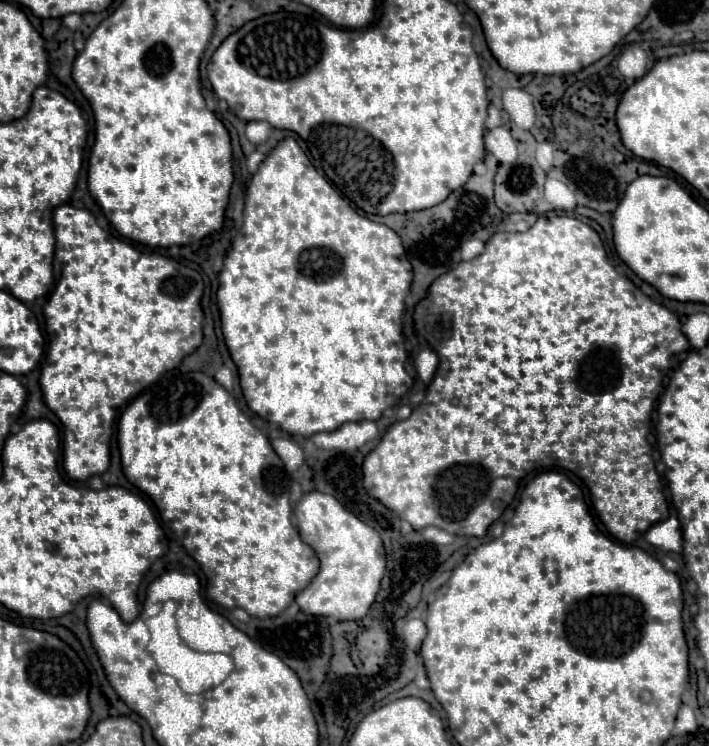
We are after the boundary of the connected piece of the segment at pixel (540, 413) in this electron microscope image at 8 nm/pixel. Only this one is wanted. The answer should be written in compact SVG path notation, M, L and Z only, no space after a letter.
M540 216L536 224L528 232L498 232L494 234L486 250L474 260L460 262L448 274L436 278L430 286L428 298L416 310L416 332L424 334L428 342L434 346L438 358L442 360L434 380L428 386L428 394L424 402L412 412L412 416L404 422L392 424L382 436L380 444L366 456L362 472L364 472L364 488L374 498L378 498L386 508L394 510L400 518L406 518L414 530L422 530L426 526L438 526L450 534L478 536L484 538L488 526L500 518L504 508L514 500L518 486L524 476L538 468L560 468L576 474L590 488L592 504L608 528L612 536L620 542L638 540L648 526L670 516L666 496L662 492L660 476L654 466L652 446L648 442L650 434L650 416L656 402L656 396L662 386L662 378L668 374L672 366L678 364L680 350L690 350L690 342L682 332L682 324L676 314L672 314L662 304L650 300L644 292L640 292L628 278L620 276L614 266L608 262L600 236L594 228L570 216Z

